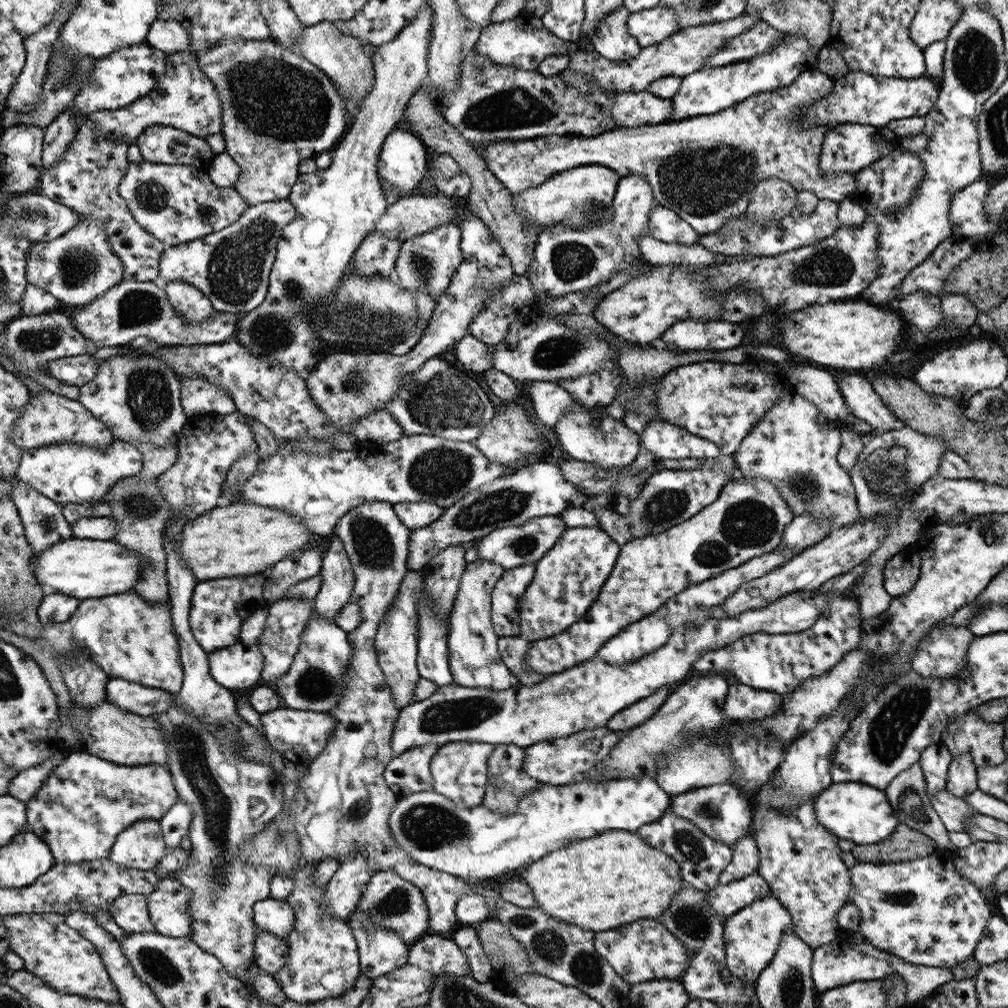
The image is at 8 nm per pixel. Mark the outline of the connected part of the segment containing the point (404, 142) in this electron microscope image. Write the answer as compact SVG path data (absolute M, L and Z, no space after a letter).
M401 126L392 130L384 139L377 162L382 188L396 191L399 194L398 198L410 196L428 172L429 153L428 147L414 132Z

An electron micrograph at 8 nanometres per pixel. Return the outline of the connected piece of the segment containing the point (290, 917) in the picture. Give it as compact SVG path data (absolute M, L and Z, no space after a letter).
M271 896L263 901L255 902L254 923L257 930L266 930L286 939L295 928L295 911L285 900Z

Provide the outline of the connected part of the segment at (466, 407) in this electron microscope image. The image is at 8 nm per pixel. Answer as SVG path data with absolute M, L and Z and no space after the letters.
M431 358L416 373L402 379L401 387L385 410L400 423L406 435L426 434L458 442L474 442L492 420L494 405L488 394L457 364Z

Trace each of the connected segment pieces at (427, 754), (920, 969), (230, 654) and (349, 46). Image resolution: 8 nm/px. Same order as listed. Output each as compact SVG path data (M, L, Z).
M426 745L394 757L384 770L384 781L388 789L399 797L432 791L434 779L429 764L437 750L440 750L440 745Z
M900 957L895 958L894 962L891 959L890 963L901 978L908 983L908 994L905 996L907 1004L921 1002L938 986L953 979L952 971L948 968L912 964Z
M242 642L209 653L208 660L215 681L232 691L242 691L256 684L265 661L257 644Z
M322 21L312 26L304 25L303 34L297 39L296 52L315 63L345 91L351 92L355 96L356 102L360 102L373 88L375 70L372 55L366 53L364 44L361 44L357 38L344 35L330 21Z

